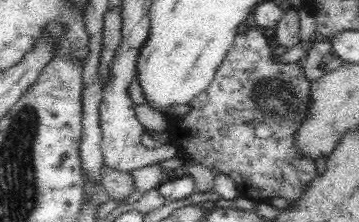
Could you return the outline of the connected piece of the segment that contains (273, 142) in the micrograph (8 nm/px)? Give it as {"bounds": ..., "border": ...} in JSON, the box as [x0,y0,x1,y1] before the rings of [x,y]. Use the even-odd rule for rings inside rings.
{"bounds":[172,28,317,201],"border":[[[254,28],[254,30],[246,32],[244,36],[236,36],[232,48],[230,52],[228,52],[226,58],[222,61],[222,64],[220,64],[214,80],[210,82],[206,90],[203,90],[196,98],[194,98],[194,100],[192,100],[192,104],[189,104],[194,110],[192,110],[188,116],[180,116],[180,122],[178,122],[180,128],[174,128],[172,140],[176,142],[176,148],[177,146],[182,146],[185,156],[194,158],[194,160],[198,160],[198,162],[201,162],[202,164],[206,164],[214,174],[224,171],[228,176],[231,176],[237,186],[238,196],[243,196],[252,200],[256,200],[256,198],[284,196],[288,201],[296,201],[302,196],[303,191],[306,190],[306,186],[310,186],[310,182],[316,178],[317,174],[316,167],[314,166],[315,161],[312,158],[301,158],[301,153],[296,149],[296,146],[294,146],[293,139],[293,134],[297,132],[297,128],[300,126],[301,122],[305,120],[304,116],[309,109],[310,87],[311,83],[309,82],[309,79],[305,77],[305,74],[298,66],[296,66],[296,64],[280,66],[280,64],[276,64],[276,62],[270,58],[270,44],[266,42],[264,34],[258,32],[258,29]]]}

